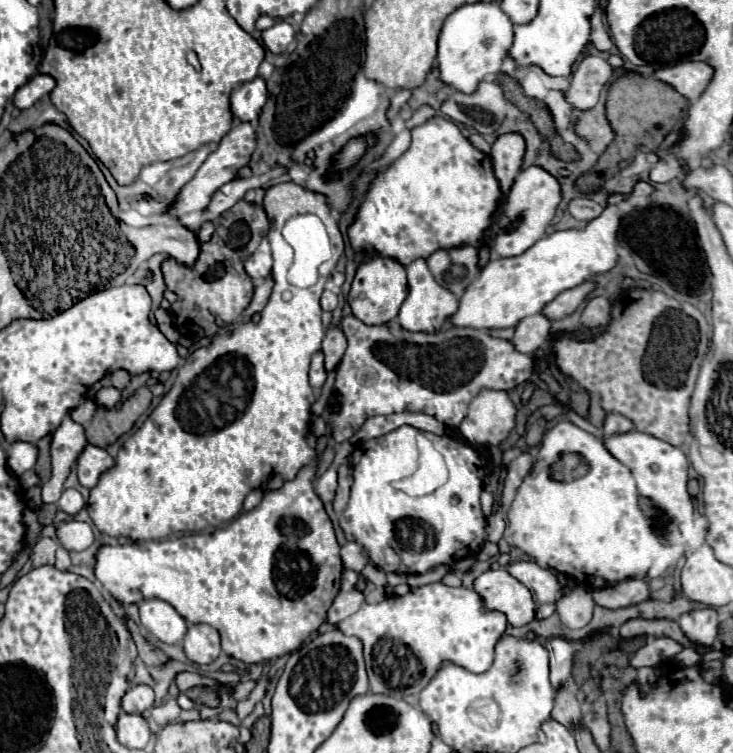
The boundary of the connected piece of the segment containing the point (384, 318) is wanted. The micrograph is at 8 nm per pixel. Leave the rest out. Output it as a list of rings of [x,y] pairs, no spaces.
[[[371,257],[361,263],[351,285],[349,305],[353,315],[367,325],[381,325],[397,317],[403,299],[407,297],[407,275],[405,267],[391,257]]]

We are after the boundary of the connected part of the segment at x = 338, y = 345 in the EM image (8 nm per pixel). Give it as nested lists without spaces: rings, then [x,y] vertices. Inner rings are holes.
[[[331,327],[323,339],[323,355],[325,355],[325,369],[327,373],[335,371],[335,367],[339,365],[343,353],[347,349],[347,339],[343,335],[341,329]]]

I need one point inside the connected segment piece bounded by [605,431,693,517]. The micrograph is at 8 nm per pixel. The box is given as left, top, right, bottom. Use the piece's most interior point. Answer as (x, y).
(660, 469)

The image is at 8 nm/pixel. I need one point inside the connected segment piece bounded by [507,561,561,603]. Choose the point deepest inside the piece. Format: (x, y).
(542, 583)

